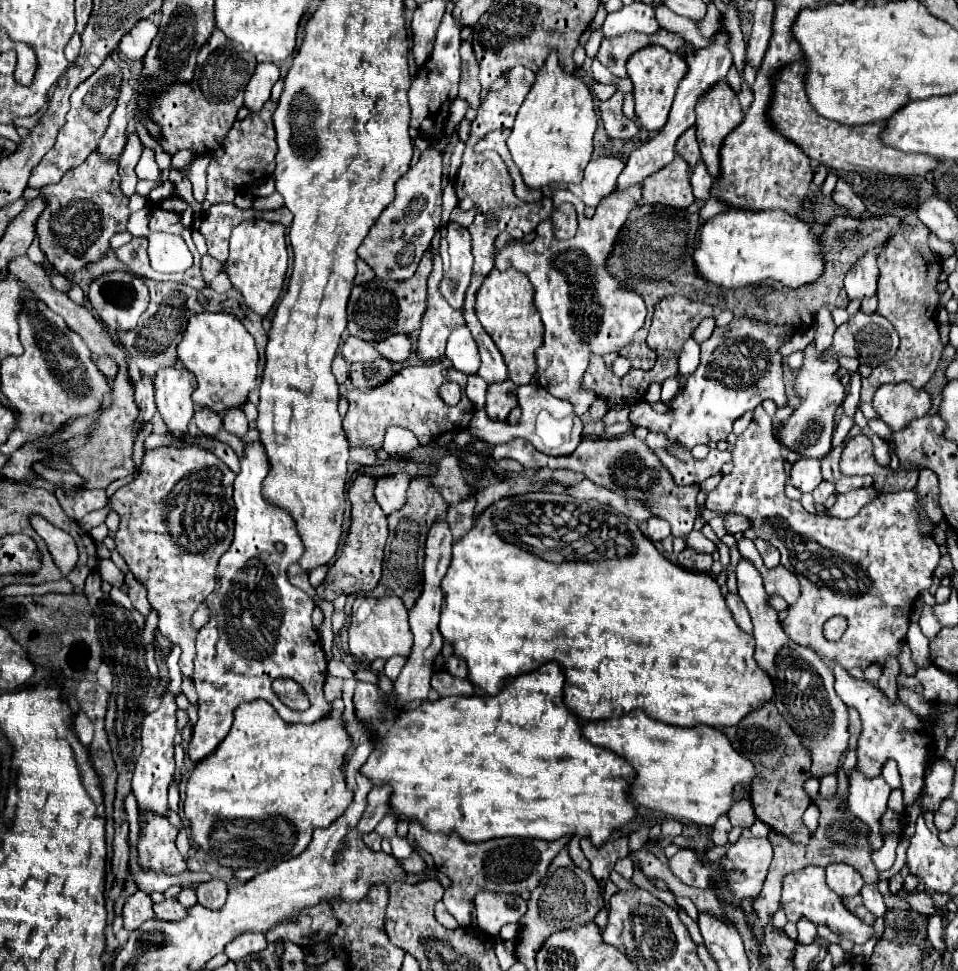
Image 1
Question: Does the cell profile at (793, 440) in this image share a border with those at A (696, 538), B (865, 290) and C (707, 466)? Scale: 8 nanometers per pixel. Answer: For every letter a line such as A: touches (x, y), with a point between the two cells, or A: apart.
A: apart
B: apart
C: apart

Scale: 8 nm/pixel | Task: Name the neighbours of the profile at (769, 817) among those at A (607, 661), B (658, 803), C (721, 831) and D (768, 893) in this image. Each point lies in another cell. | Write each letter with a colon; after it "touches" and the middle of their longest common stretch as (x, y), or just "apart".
A: touches (746, 714)
B: touches (742, 755)
C: apart
D: touches (791, 839)

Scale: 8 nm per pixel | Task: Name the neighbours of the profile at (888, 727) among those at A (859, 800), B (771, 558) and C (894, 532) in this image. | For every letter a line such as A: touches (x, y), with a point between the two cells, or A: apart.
A: touches (866, 775)
B: apart
C: touches (837, 662)

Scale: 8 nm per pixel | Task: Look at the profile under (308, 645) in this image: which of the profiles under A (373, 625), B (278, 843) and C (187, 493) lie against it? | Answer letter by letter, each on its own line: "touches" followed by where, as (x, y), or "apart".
A: apart
B: touches (250, 702)
C: touches (230, 542)

